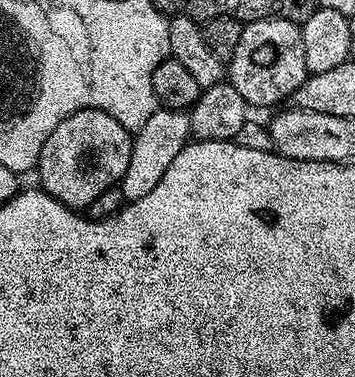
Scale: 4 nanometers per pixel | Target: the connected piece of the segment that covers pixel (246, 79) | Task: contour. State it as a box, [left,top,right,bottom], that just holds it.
[226,18,309,107]

